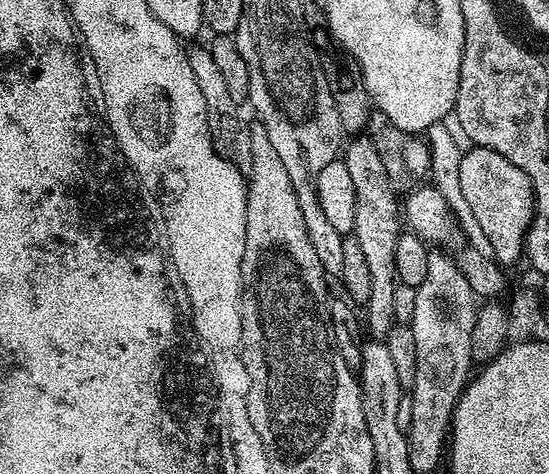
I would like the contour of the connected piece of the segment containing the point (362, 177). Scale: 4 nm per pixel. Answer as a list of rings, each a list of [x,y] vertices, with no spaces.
[[[352,137],[347,140],[346,146],[342,151],[342,158],[344,160],[344,164],[346,165],[346,169],[350,169],[350,177],[354,180],[354,195],[356,197],[356,213],[354,217],[354,239],[355,242],[362,245],[362,253],[366,256],[366,265],[370,268],[370,297],[366,301],[366,307],[368,307],[368,323],[373,331],[371,333],[376,337],[384,337],[387,336],[388,332],[392,330],[394,324],[397,322],[396,314],[394,313],[394,289],[396,288],[396,284],[398,282],[396,278],[396,246],[398,245],[398,237],[402,234],[402,227],[400,227],[400,223],[402,225],[402,203],[399,199],[396,200],[396,195],[398,195],[397,188],[393,187],[391,183],[391,178],[388,175],[388,171],[386,169],[386,165],[382,161],[382,157],[378,157],[378,149],[376,146],[372,144],[371,138],[363,137],[364,139],[358,139],[359,137]]]

